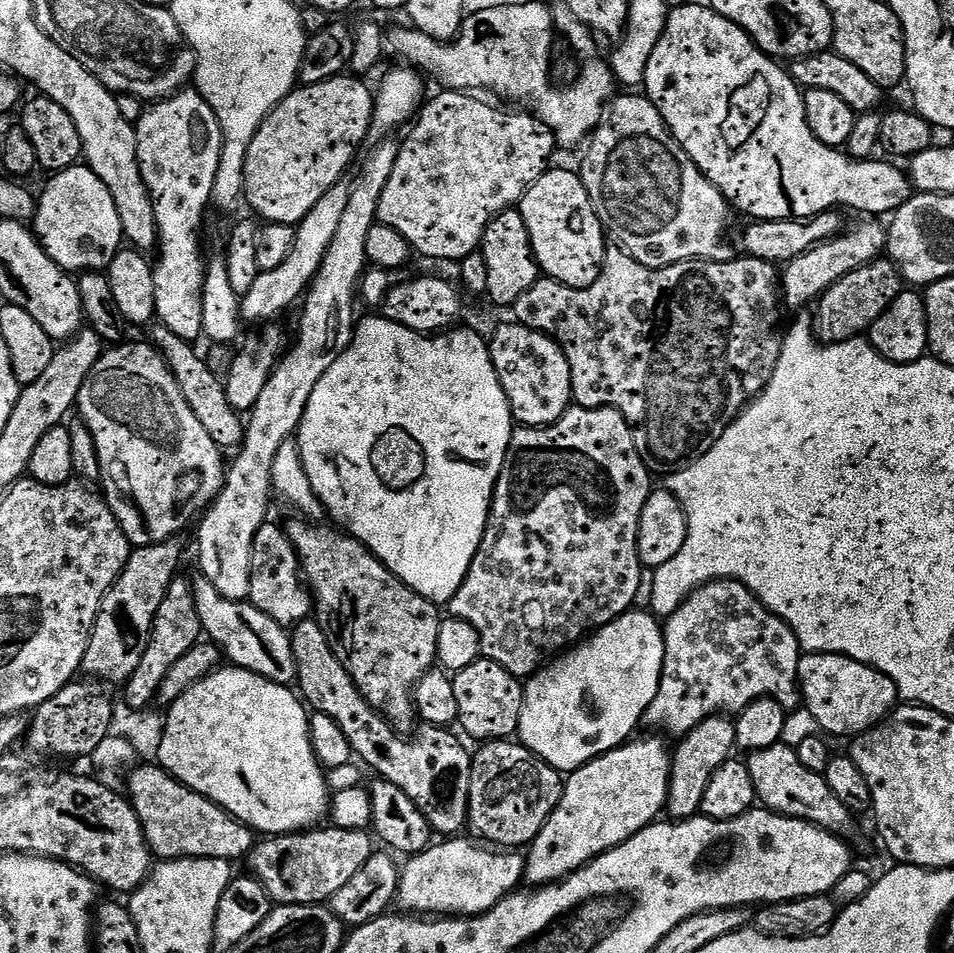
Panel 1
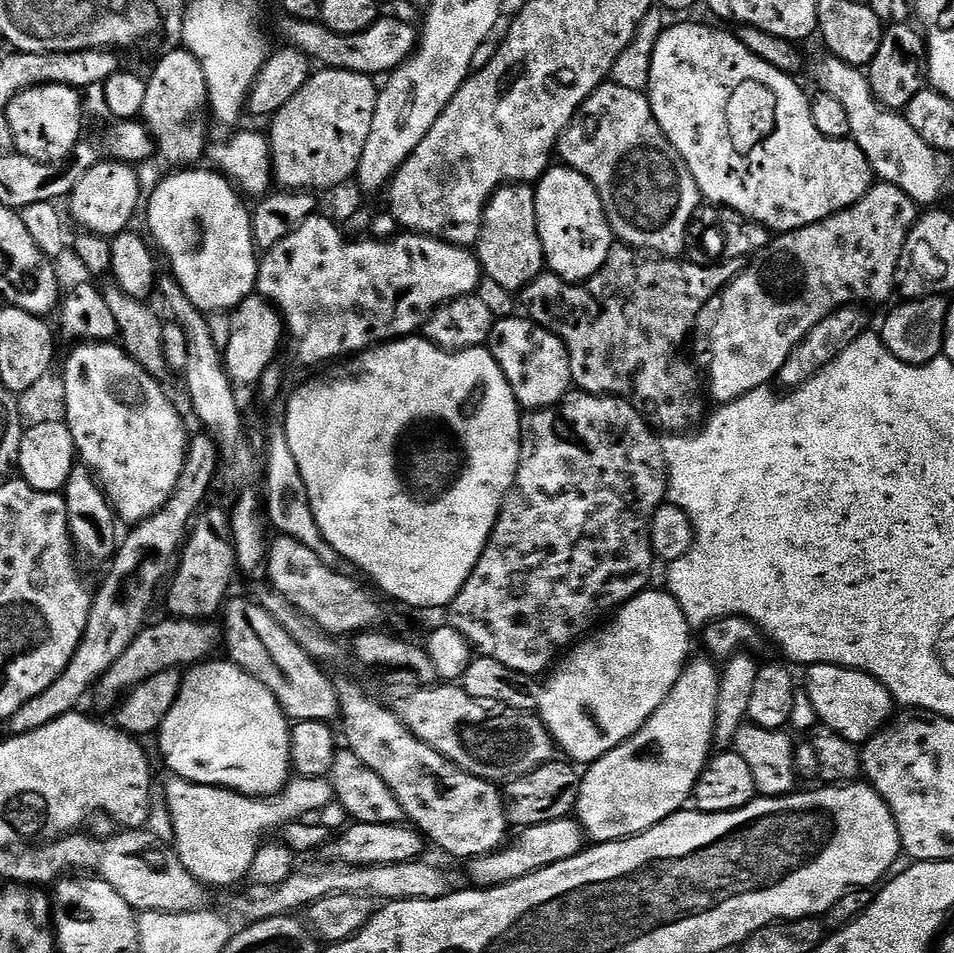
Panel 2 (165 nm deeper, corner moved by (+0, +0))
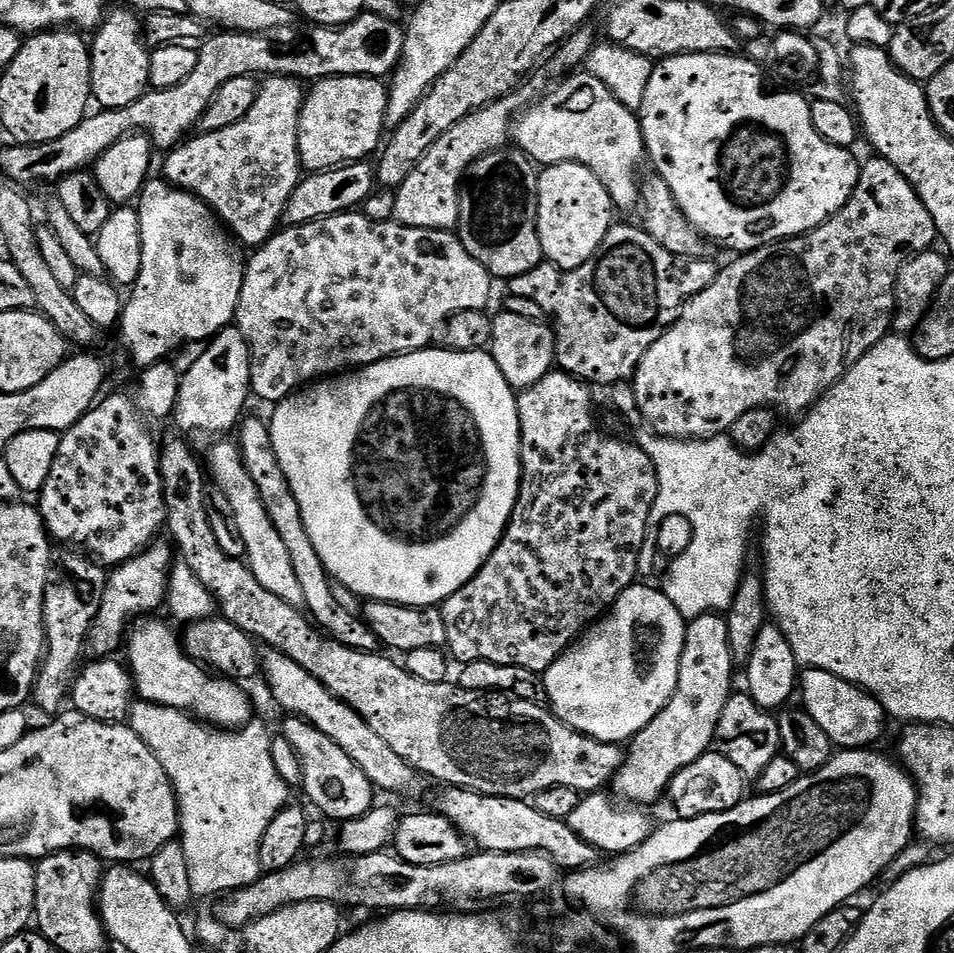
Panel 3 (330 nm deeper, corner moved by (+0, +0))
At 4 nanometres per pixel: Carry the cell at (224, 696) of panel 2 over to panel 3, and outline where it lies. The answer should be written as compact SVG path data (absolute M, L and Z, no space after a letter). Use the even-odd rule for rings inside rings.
M148 618L137 623L126 640L127 663L139 699L149 704L181 709L220 730L245 727L251 721L248 719L252 716L252 704L247 694L240 689L243 687L227 678L207 676L204 673L207 671L185 653L177 633L176 636L172 633L171 626L156 619Z

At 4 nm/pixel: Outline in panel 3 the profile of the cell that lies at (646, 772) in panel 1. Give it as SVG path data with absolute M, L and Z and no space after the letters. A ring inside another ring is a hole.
M708 612L691 621L684 629L676 693L668 705L637 736L632 737L626 748L624 764L610 785L611 791L621 801L632 806L649 806L667 793L668 784L678 770L690 766L690 762L713 747L718 718L734 692L732 668L734 661L730 654L727 619Z

